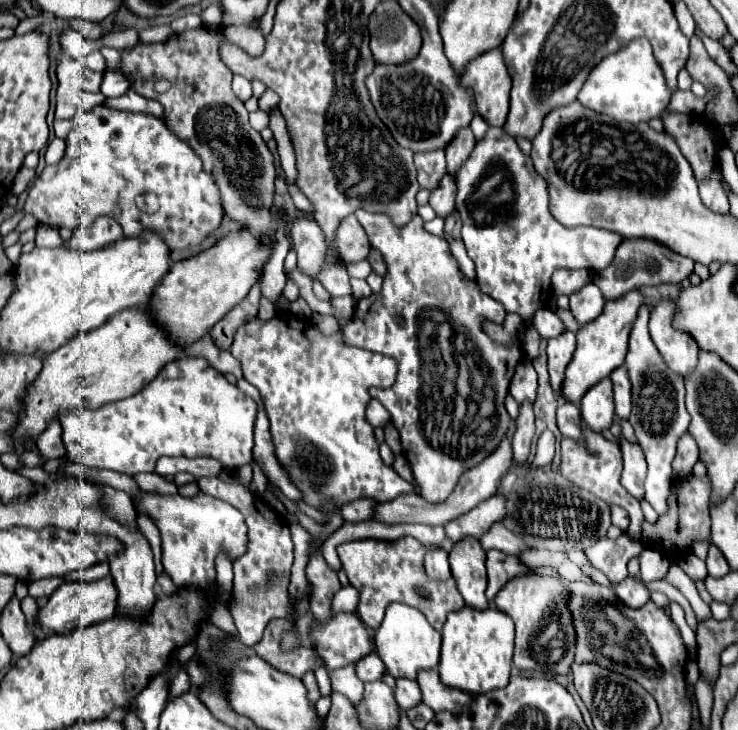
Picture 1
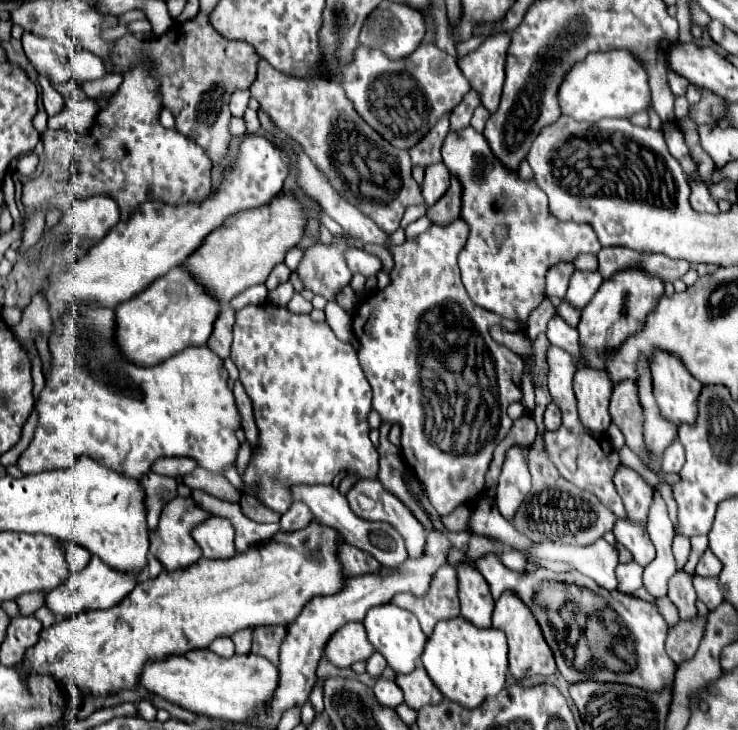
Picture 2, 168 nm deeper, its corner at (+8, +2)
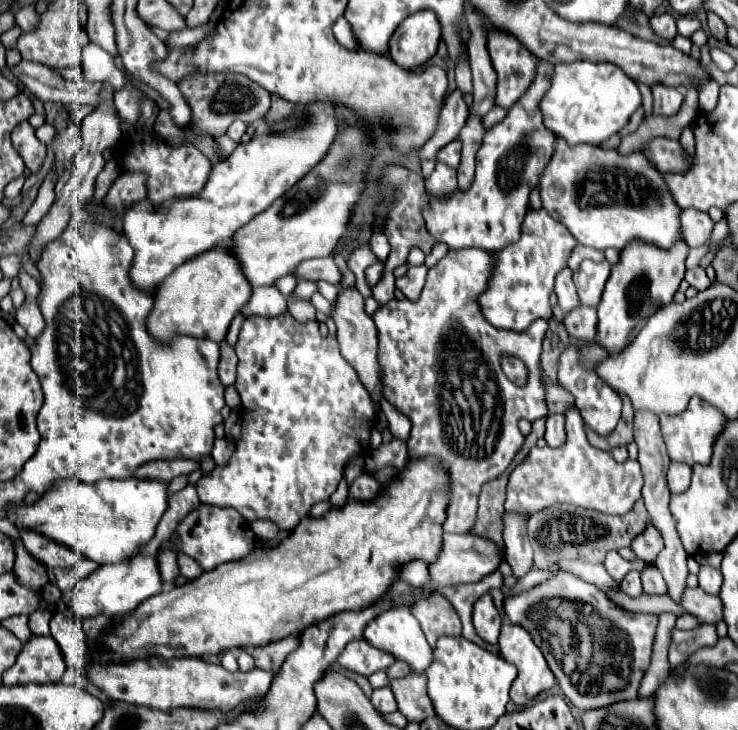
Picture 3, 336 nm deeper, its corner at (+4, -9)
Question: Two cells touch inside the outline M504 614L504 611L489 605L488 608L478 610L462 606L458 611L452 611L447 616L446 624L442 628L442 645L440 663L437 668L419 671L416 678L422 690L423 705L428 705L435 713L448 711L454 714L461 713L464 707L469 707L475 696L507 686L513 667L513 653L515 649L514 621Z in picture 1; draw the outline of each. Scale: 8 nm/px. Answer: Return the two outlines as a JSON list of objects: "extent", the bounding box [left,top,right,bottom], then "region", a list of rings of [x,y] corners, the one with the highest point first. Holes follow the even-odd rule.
[{"extent":[437,605,515,696],"region":[[[465,605],[448,614],[441,631],[440,663],[437,666],[440,679],[446,686],[477,696],[508,685],[515,649],[514,621],[508,616],[493,605],[482,610]]]},{"extent":[416,668,475,713],"region":[[[438,668],[419,671],[416,681],[422,690],[423,705],[428,705],[435,713],[461,713],[462,709],[469,707],[475,699],[468,691],[446,686],[440,679]]]}]

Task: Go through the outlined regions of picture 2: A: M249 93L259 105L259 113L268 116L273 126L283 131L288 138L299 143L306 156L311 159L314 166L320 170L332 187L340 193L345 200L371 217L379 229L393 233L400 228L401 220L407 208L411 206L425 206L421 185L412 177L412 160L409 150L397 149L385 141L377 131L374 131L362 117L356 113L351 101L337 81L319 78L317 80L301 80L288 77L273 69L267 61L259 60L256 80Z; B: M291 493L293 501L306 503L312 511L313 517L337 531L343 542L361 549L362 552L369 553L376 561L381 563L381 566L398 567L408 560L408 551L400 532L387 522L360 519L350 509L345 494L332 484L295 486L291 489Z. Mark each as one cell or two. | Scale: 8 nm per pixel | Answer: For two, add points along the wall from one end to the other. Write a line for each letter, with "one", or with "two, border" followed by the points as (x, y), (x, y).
A: one
B: one

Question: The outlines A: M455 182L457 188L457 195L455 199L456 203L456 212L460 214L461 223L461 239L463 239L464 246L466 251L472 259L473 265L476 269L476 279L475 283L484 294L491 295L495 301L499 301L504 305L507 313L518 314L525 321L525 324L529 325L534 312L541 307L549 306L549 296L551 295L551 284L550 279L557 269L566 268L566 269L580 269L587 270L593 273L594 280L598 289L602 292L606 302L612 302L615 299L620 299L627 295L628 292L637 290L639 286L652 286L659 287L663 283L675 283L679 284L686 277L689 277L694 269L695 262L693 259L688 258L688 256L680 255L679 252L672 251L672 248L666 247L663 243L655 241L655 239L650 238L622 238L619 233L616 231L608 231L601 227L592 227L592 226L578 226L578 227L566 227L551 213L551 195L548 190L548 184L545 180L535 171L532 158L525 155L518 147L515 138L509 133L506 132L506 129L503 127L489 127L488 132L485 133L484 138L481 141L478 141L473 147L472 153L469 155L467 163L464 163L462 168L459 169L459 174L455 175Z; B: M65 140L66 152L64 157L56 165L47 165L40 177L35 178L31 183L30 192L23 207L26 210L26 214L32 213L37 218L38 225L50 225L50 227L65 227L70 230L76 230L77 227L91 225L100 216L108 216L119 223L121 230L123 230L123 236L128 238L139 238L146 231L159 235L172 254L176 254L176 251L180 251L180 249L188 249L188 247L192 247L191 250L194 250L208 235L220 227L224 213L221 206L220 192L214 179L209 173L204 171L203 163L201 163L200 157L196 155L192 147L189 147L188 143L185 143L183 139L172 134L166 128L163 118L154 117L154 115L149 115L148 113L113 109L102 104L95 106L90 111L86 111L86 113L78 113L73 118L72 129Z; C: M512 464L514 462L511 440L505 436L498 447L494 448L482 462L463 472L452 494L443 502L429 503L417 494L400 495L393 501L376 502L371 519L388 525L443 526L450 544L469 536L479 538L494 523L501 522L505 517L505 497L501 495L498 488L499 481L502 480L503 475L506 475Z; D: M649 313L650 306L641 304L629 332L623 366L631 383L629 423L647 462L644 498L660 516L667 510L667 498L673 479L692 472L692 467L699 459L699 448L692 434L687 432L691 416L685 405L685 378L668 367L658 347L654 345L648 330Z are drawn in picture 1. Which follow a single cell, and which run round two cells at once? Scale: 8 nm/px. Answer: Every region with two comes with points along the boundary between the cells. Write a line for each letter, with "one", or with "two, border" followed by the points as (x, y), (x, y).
A: two, border (623, 238), (616, 247), (611, 263), (594, 275)
B: one
C: two, border (497, 491), (465, 513), (447, 520), (442, 525)
D: two, border (687, 432), (676, 442), (676, 452), (671, 462), (672, 473), (675, 477)

